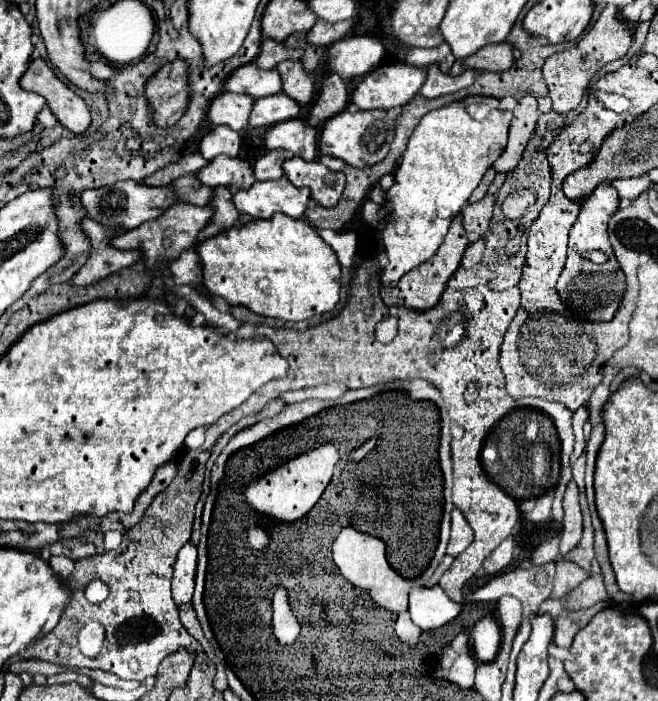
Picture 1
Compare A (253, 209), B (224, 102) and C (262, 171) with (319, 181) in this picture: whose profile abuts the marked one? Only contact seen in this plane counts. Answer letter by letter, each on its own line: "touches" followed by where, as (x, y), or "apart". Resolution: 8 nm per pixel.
A: touches (298, 186)
B: apart
C: touches (282, 164)

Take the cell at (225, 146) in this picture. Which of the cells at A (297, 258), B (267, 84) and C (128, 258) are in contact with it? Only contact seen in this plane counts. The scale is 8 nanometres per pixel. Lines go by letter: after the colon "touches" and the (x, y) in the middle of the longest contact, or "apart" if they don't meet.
A: apart
B: apart
C: apart

